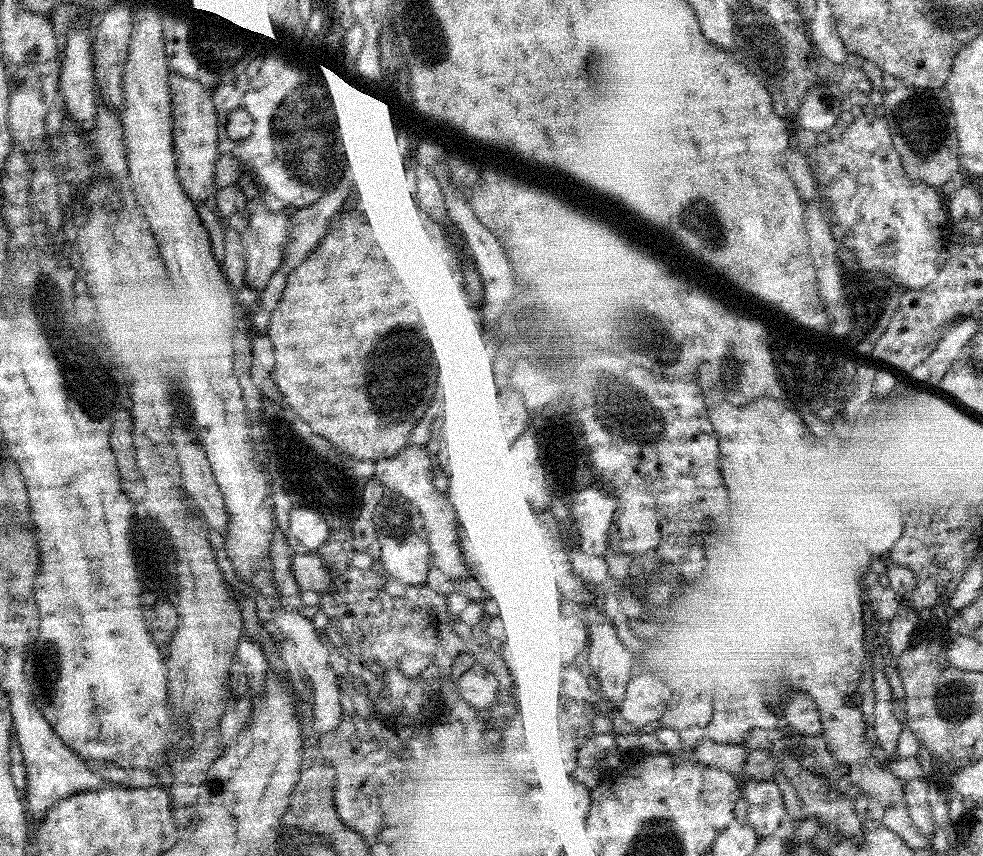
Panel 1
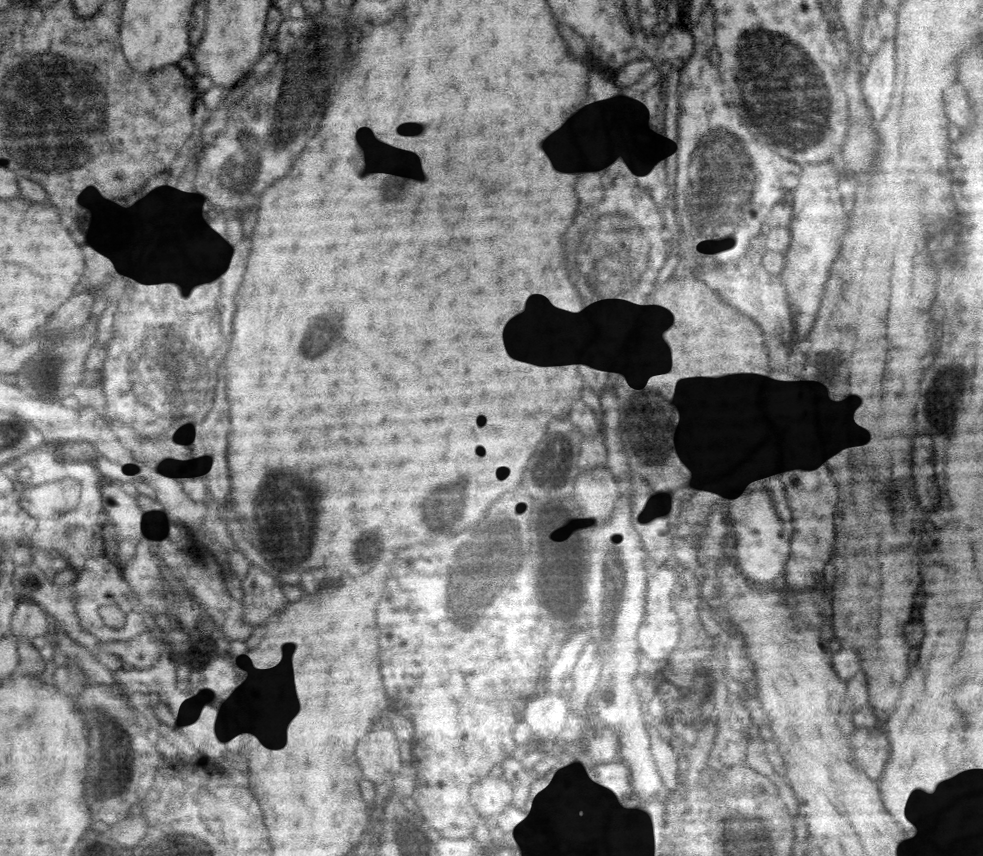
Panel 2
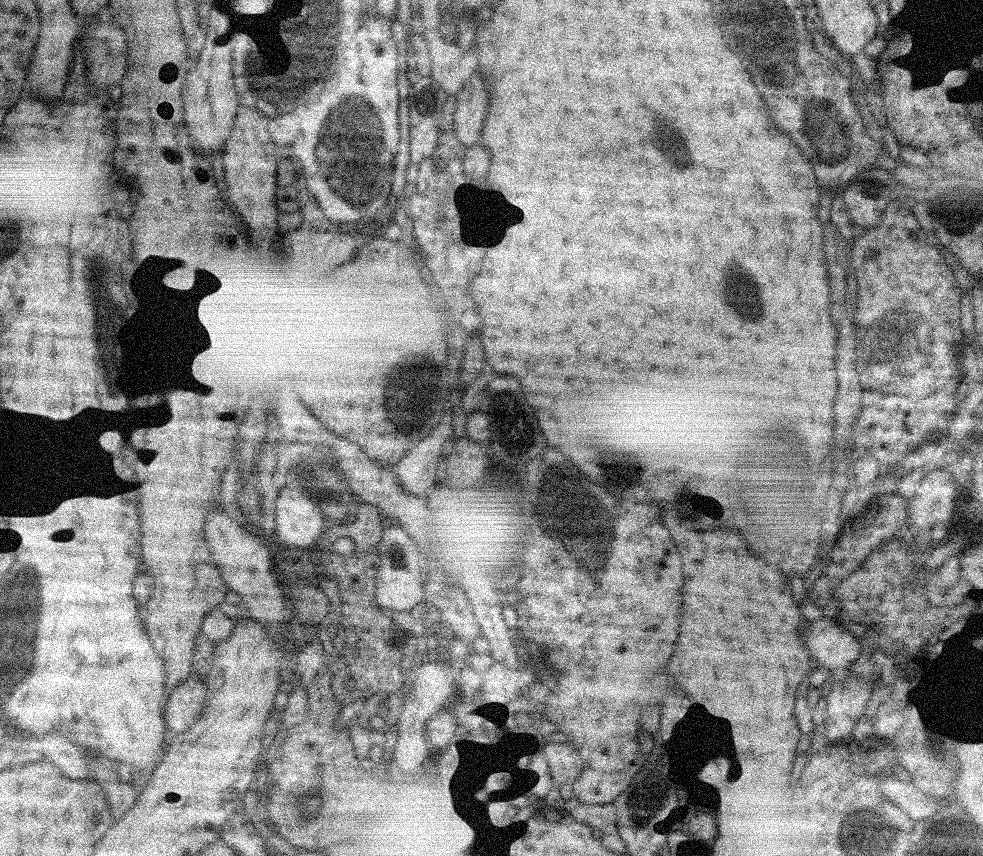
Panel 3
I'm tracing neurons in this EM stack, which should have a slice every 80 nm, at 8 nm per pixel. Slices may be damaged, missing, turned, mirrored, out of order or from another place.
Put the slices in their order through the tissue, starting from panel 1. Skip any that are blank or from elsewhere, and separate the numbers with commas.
1, 3, 2

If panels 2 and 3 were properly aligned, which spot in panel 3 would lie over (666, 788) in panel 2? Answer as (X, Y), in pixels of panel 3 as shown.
(389, 744)

